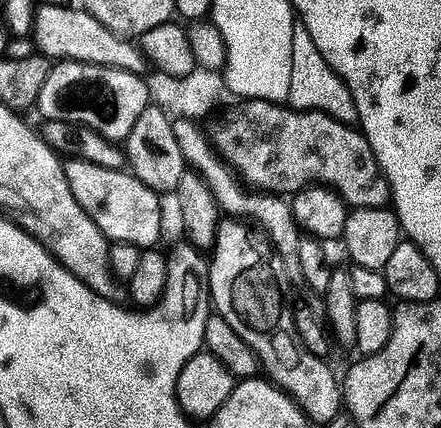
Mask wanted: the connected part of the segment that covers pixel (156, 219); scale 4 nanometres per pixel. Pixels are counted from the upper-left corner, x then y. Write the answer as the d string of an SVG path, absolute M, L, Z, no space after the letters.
M79 158L64 164L70 190L86 214L98 225L98 229L111 242L133 243L142 250L156 248L163 239L163 210L160 194L145 187L134 174L127 171L115 172L96 167Z

